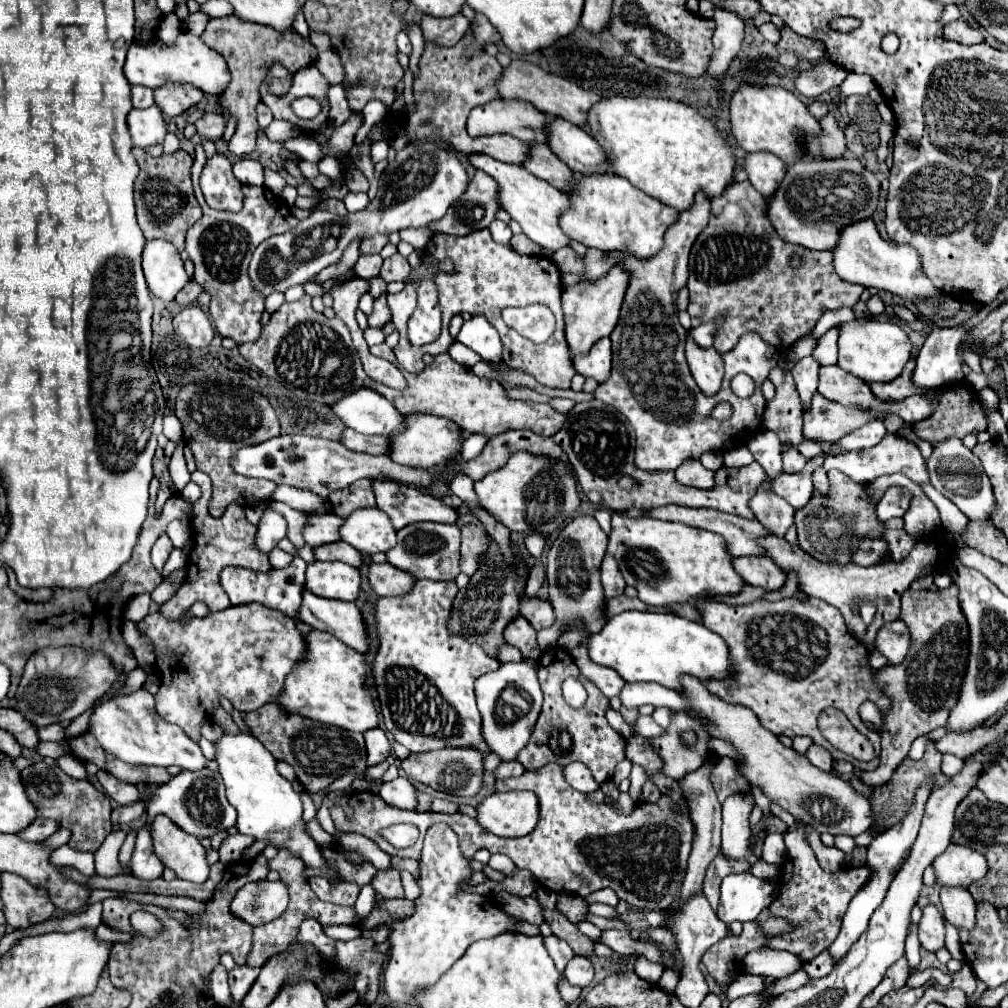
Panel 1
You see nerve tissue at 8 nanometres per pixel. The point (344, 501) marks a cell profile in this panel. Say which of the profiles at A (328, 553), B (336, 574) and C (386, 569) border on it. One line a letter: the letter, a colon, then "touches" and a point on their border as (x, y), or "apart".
A: apart
B: apart
C: apart

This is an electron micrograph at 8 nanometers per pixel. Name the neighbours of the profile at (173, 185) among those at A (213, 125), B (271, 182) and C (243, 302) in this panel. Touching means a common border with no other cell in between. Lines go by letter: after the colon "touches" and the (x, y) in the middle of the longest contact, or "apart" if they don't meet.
A: apart
B: apart
C: touches (196, 200)

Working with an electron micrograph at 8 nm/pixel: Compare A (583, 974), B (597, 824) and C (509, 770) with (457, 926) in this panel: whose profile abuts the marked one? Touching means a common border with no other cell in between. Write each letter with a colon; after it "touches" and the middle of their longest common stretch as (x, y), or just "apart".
A: apart
B: touches (455, 835)
C: apart

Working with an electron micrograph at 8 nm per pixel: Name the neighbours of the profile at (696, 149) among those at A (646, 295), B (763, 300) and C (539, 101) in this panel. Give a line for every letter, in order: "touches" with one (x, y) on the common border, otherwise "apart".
A: touches (694, 201)
B: touches (724, 191)
C: touches (589, 110)

